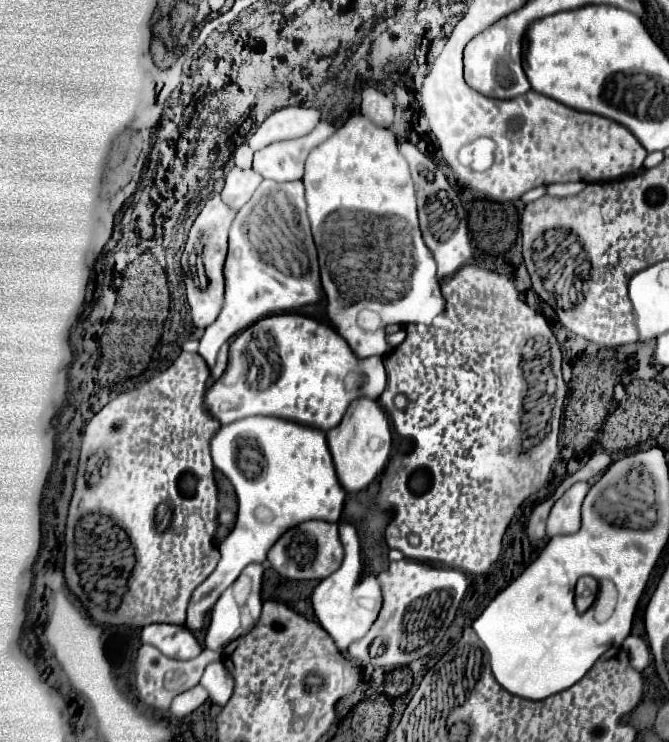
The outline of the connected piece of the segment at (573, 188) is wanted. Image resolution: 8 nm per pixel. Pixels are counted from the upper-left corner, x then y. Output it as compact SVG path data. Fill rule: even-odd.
M578 181L575 183L565 182L565 183L553 183L552 184L552 196L553 197L567 197L572 194L577 194L582 191L587 186L583 181Z

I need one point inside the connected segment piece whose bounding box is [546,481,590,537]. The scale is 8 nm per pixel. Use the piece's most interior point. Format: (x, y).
(564, 518)

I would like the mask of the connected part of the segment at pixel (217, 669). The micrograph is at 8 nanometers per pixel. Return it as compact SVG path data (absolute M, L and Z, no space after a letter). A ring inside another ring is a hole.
M221 660L218 663L210 663L206 667L200 685L204 685L204 689L208 691L212 703L224 705L232 695L234 681L232 681L232 675L224 669L224 663Z

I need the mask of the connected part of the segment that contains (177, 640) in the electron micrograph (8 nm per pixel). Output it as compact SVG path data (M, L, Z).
M166 623L148 625L140 633L140 641L144 645L152 645L160 649L160 653L178 661L194 659L202 651L194 633L184 625L166 625Z

